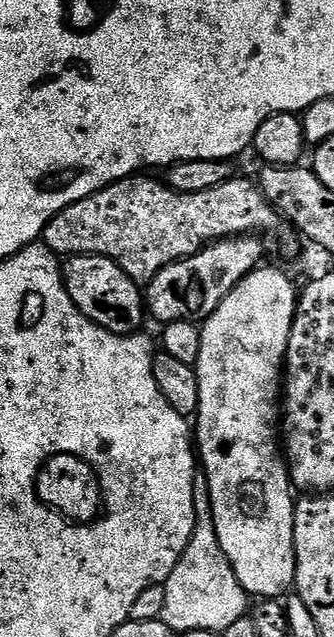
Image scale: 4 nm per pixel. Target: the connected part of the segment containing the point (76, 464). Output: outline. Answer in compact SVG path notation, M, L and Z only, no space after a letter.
M49 451L49 455L37 463L37 471L33 471L33 499L41 511L49 511L49 515L61 523L62 529L93 531L93 527L101 527L101 523L109 519L105 479L101 479L97 463L85 459L85 455L77 455L77 451Z

